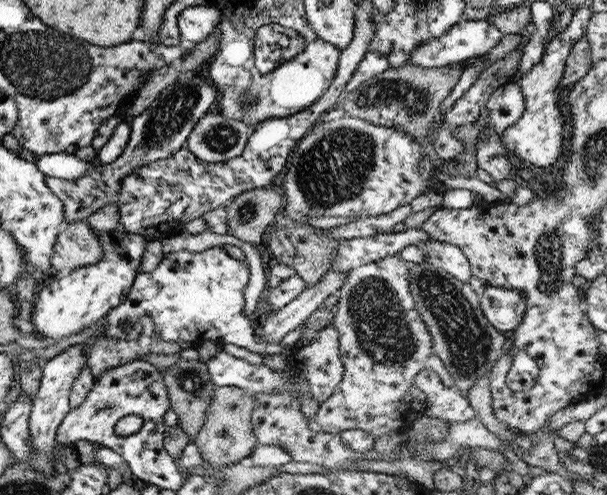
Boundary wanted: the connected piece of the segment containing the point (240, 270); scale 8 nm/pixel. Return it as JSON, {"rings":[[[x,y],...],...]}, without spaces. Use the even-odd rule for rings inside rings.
{"rings":[[[223,246],[208,248],[197,254],[188,250],[171,253],[164,256],[152,272],[144,272],[140,268],[127,299],[102,318],[102,336],[127,340],[133,346],[141,334],[138,331],[124,332],[122,324],[128,320],[139,327],[141,316],[147,314],[155,323],[152,336],[156,340],[192,342],[192,346],[197,348],[205,340],[215,340],[220,345],[236,345],[265,356],[283,354],[287,357],[296,350],[296,344],[268,344],[254,335],[252,320],[244,314],[244,288],[248,284],[250,270],[240,260],[229,256]]]}

